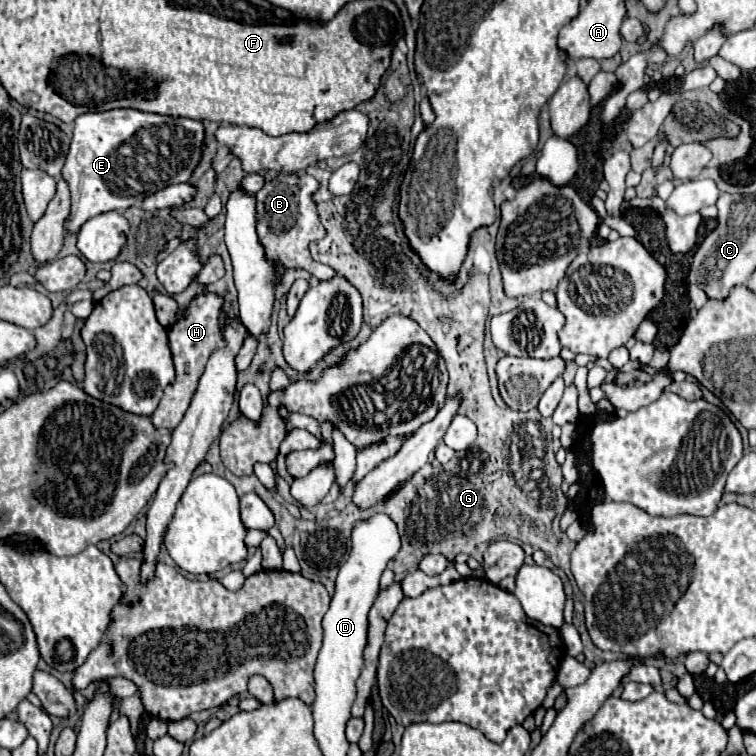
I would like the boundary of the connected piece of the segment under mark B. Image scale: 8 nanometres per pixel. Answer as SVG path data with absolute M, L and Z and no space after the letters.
M277 175L273 181L267 181L263 189L259 189L257 195L257 231L259 239L263 239L263 245L267 247L269 259L279 259L285 267L303 267L313 273L317 269L317 263L311 259L307 243L309 239L321 239L323 227L319 223L313 193L317 191L319 183L309 177L297 177L297 175Z

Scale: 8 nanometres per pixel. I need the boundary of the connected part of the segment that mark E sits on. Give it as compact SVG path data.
M111 109L79 115L61 173L71 187L67 233L77 233L87 219L99 213L125 211L171 183L189 181L203 157L203 147L205 127L195 119L145 113L139 109Z

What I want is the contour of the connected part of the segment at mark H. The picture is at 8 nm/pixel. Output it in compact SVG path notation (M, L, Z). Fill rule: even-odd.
M205 291L201 295L195 295L189 307L183 309L181 317L173 325L167 327L169 349L171 349L171 357L175 365L175 381L165 389L165 395L153 413L155 427L167 427L167 429L177 427L177 423L183 419L197 391L197 385L199 385L199 379L203 375L203 367L207 365L209 355L227 345L227 341L223 339L223 323L221 323L223 305L225 305L225 299L221 295Z

